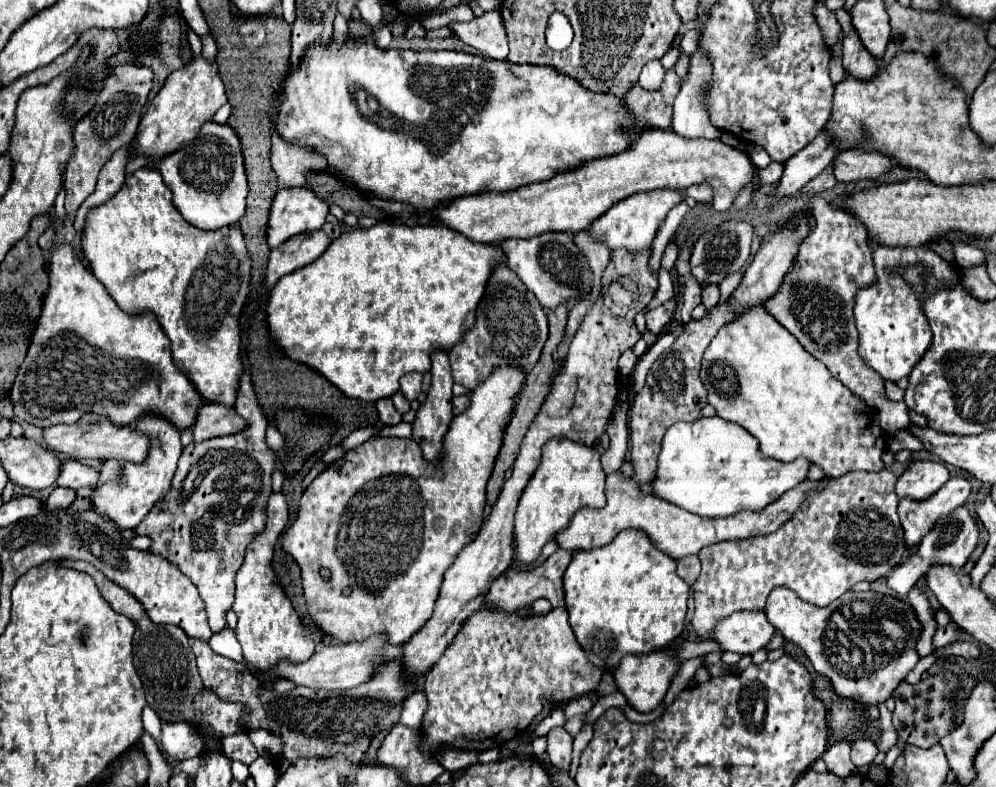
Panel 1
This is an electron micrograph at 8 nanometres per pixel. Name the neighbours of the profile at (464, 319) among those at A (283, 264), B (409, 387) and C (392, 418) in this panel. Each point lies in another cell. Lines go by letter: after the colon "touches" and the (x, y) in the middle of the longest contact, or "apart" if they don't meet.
A: touches (301, 266)
B: touches (407, 374)
C: touches (383, 398)

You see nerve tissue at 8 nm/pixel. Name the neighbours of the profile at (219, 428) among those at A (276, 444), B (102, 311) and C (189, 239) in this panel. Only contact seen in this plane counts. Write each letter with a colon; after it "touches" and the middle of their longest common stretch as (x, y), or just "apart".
A: apart
B: touches (196, 414)
C: touches (219, 403)

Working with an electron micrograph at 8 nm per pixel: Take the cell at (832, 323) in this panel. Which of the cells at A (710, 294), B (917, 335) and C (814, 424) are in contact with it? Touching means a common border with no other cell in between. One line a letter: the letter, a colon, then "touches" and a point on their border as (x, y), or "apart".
A: apart
B: touches (855, 322)
C: touches (827, 368)

